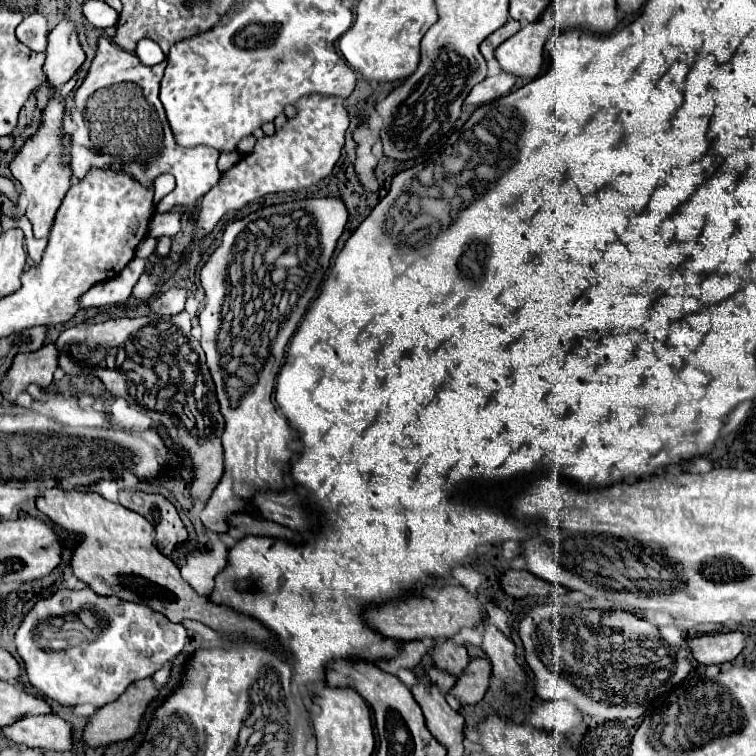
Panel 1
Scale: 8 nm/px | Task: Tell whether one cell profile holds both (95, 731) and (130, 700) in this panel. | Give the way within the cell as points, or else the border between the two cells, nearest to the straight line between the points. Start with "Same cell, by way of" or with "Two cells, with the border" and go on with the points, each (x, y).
Same cell, by way of (115, 720)

